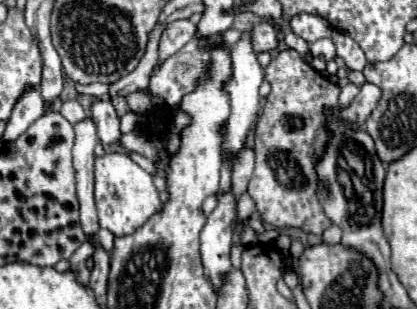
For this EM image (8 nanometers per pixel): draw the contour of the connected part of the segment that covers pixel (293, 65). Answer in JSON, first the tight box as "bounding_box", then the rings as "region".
{"bounding_box":[248,49,340,235],"region":[[[294,49],[280,51],[276,57],[272,57],[270,65],[264,69],[264,79],[270,81],[270,93],[266,97],[266,105],[262,109],[262,117],[258,117],[256,129],[254,129],[254,151],[256,151],[256,167],[248,185],[248,193],[256,203],[256,211],[260,217],[274,225],[274,227],[298,227],[306,233],[322,235],[326,227],[332,223],[324,215],[318,199],[316,199],[316,171],[314,163],[322,157],[326,145],[328,145],[328,129],[324,125],[324,105],[338,109],[338,93],[340,89],[330,83],[322,73],[312,69],[300,53]]]}

